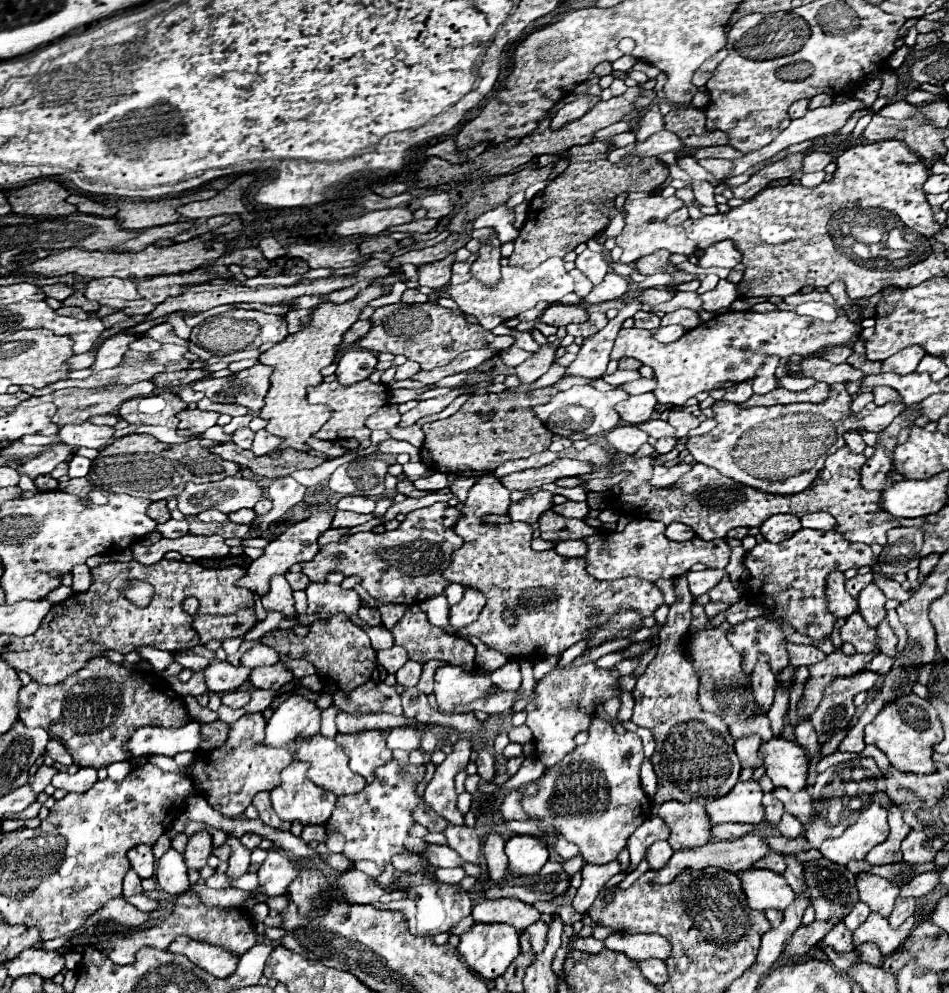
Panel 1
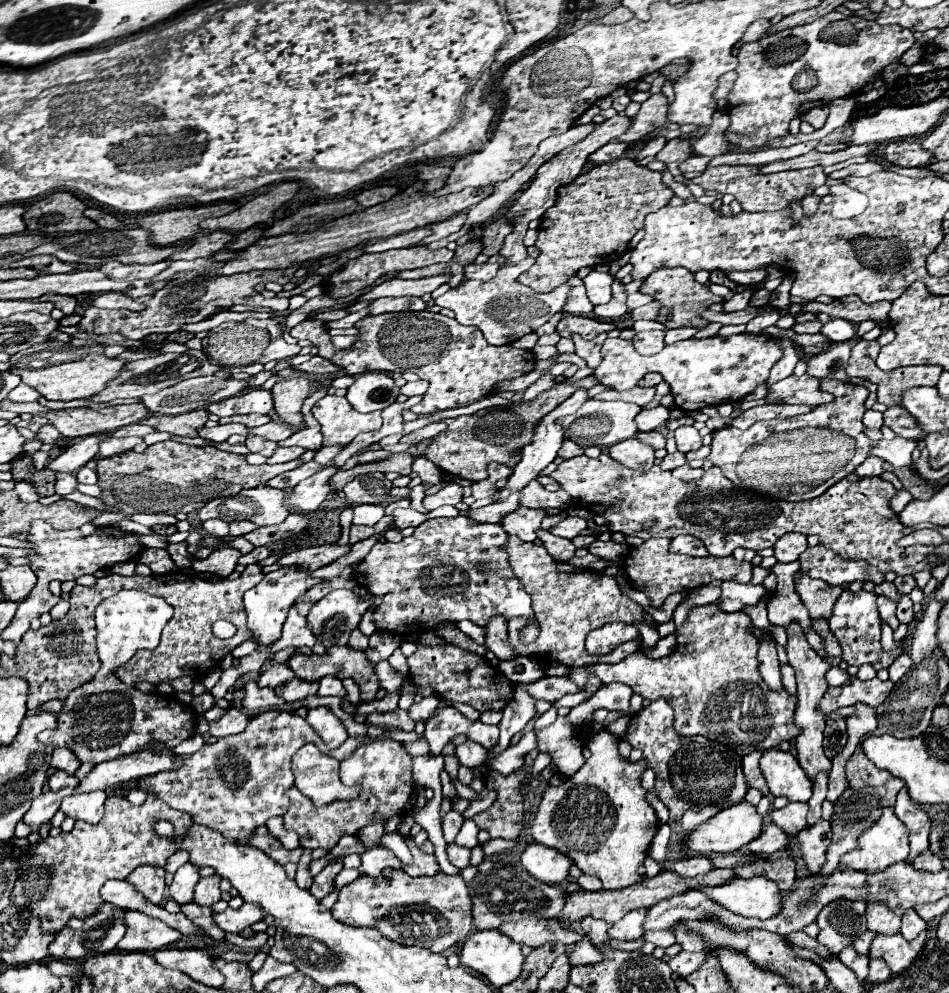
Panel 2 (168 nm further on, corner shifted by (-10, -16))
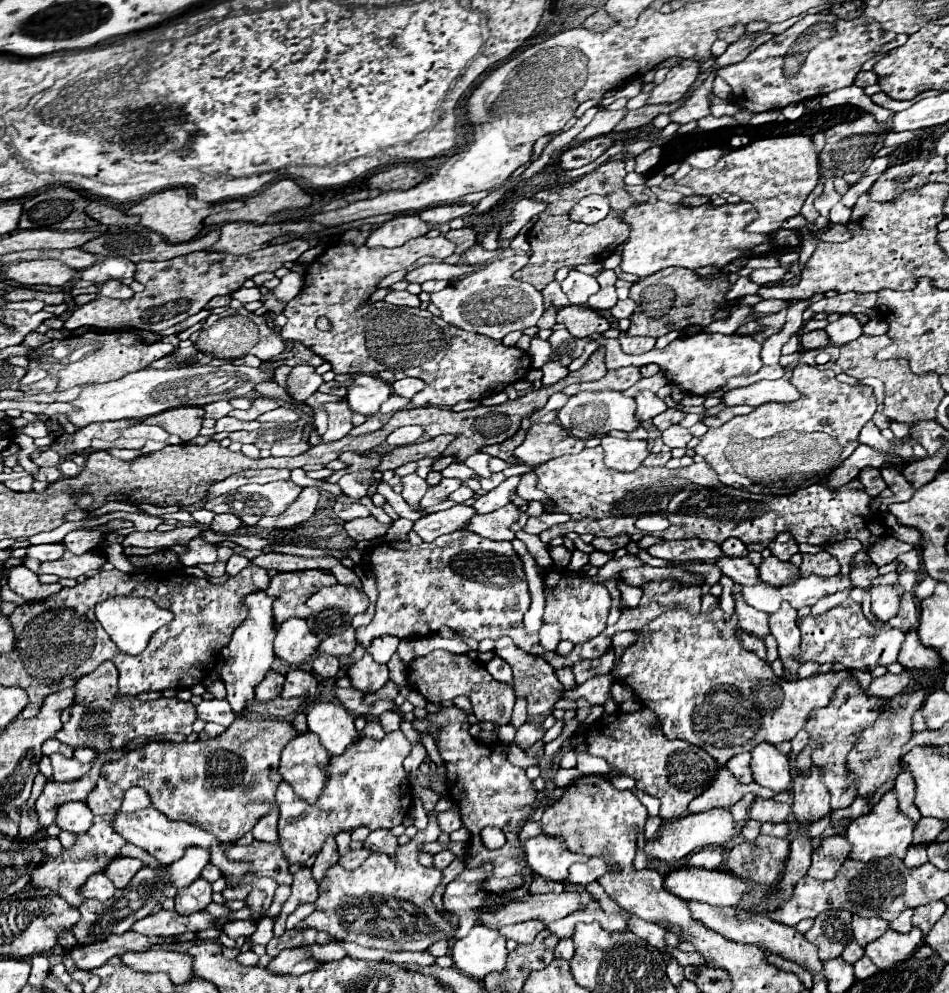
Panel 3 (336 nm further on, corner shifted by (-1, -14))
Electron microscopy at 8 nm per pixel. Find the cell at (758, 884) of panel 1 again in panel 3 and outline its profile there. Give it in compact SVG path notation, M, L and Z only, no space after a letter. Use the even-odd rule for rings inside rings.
M685 866L665 876L663 888L681 900L697 900L713 906L737 906L747 894L745 884L731 872Z

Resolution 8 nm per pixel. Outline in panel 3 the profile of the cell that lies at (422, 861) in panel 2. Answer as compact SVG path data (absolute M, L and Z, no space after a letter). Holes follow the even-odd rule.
M375 830L363 842L363 848L367 848L369 852L385 852L385 854L395 854L397 846L399 846L397 838L389 830Z

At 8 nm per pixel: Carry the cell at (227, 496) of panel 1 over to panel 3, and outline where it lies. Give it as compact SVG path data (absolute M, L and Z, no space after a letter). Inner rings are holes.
M293 480L267 482L267 484L247 484L233 490L227 496L213 498L205 502L205 508L219 514L231 512L243 520L243 524L253 526L263 516L279 516L297 500L301 494L301 486Z

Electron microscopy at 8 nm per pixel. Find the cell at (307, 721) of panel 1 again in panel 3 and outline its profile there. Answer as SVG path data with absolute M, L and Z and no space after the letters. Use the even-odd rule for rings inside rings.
M319 702L307 712L307 726L315 732L329 754L343 754L361 734L355 730L353 714L339 704Z

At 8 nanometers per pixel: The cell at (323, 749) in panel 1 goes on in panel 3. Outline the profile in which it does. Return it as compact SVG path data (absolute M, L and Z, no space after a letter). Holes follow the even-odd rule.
M313 732L299 734L281 752L279 774L291 784L293 792L303 800L317 802L319 790L325 786L325 772L319 768L321 760L327 760L329 752L321 746L319 736Z

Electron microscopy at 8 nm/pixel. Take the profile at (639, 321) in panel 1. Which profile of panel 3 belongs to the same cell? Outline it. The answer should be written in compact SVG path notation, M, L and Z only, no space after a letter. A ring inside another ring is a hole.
M619 336L621 348L627 354L643 354L649 352L655 346L655 338L629 338L629 336Z

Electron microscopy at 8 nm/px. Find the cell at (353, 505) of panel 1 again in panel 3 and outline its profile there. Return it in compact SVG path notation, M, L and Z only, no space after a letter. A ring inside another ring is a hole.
M335 502L333 510L335 510L335 514L337 514L343 522L349 522L349 520L355 520L355 518L365 518L365 516L371 514L371 512L369 512L365 506L361 506L359 502Z

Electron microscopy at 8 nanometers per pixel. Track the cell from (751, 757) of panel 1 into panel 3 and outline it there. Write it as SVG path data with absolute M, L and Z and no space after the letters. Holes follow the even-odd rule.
M741 752L741 754L737 754L735 758L731 758L729 762L727 762L727 768L735 774L735 778L741 782L741 784L749 784L749 782L753 782L753 778L751 778L751 770L749 770L749 752Z

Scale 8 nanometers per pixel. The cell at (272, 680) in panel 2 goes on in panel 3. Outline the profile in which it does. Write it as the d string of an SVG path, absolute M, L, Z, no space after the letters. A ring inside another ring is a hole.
M271 670L271 672L263 678L263 682L255 688L255 698L257 698L261 704L277 698L277 696L281 694L283 682L285 682L285 678L283 678L281 674L277 674L277 672Z

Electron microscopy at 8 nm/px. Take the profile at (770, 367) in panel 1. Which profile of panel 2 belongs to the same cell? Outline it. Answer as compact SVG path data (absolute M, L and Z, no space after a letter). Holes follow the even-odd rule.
M780 340L780 344L782 344L782 348L784 348L784 356L772 366L770 378L768 378L768 382L766 382L768 388L770 388L776 380L788 378L788 376L794 372L794 366L796 366L796 362L798 362L798 356L796 356L796 350L794 350L792 342L790 342L790 340Z

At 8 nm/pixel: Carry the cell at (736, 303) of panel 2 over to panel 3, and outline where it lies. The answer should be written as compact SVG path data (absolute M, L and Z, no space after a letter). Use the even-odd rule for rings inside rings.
M741 276L733 288L727 292L727 300L735 300L735 298L741 298L741 296L747 296L747 294L757 294L759 286L749 278L749 276Z

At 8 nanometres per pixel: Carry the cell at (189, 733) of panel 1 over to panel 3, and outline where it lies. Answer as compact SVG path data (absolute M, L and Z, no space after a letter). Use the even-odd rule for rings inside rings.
M97 758L93 764L93 770L85 774L79 782L73 784L61 784L61 782L49 782L43 790L43 794L37 798L37 814L41 828L47 828L55 820L55 810L71 800L83 800L91 792L91 786L95 786L95 778L99 778L103 762Z

